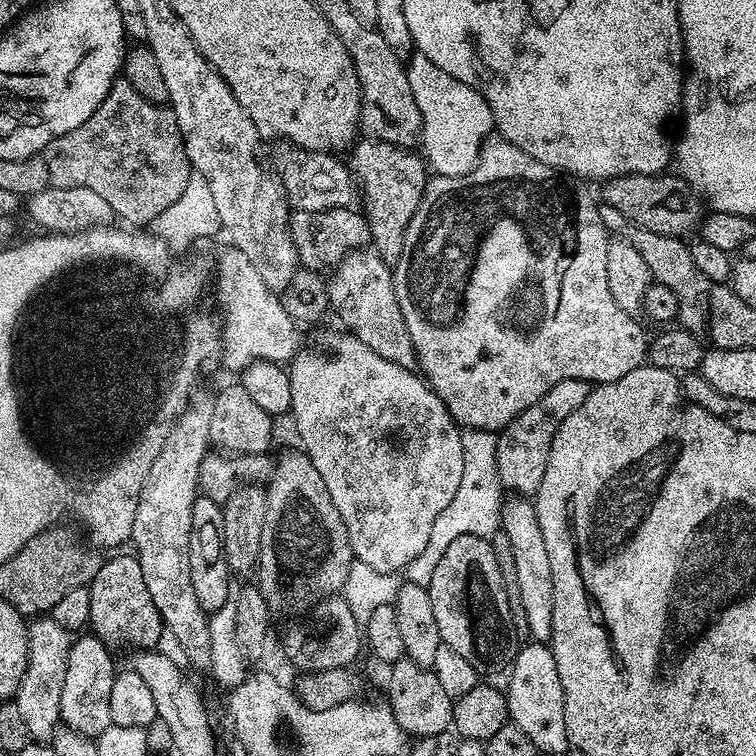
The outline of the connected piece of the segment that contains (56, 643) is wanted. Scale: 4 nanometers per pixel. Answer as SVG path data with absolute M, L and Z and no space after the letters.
M41 615L28 624L28 665L20 689L16 691L14 703L26 721L33 741L51 741L61 727L62 682L66 682L66 662L73 639L73 633L62 630L62 626L58 626L51 615Z

